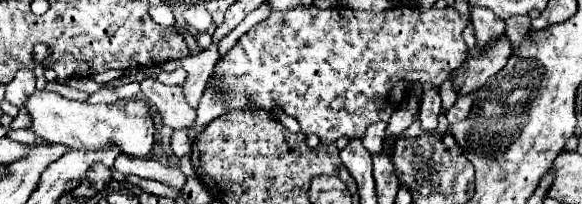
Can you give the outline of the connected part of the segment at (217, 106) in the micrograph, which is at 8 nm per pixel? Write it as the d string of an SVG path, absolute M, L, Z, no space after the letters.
M208 87L208 89L204 91L204 95L202 95L202 101L200 101L198 109L196 109L196 121L194 121L194 125L188 129L188 137L190 137L190 139L198 137L198 133L202 133L202 131L208 127L210 121L214 121L216 117L224 115L224 111L226 111L224 97Z

